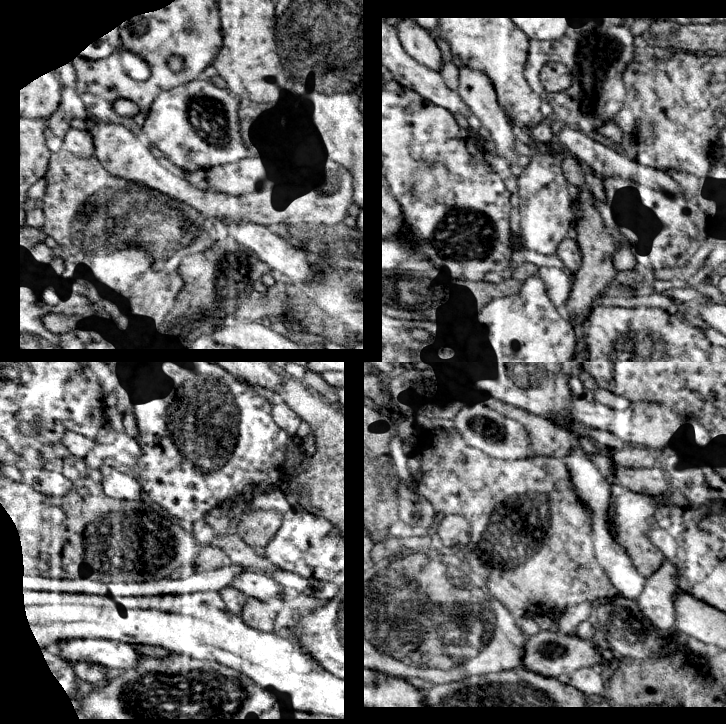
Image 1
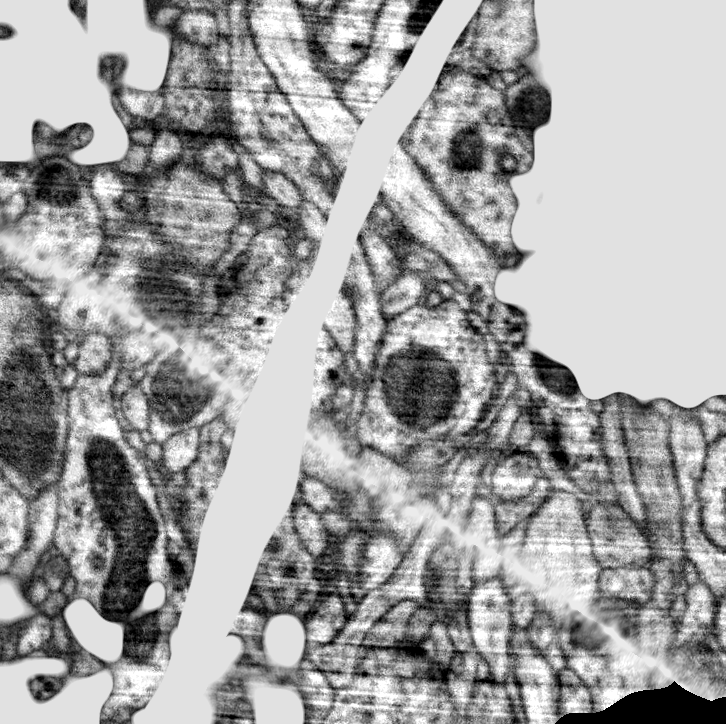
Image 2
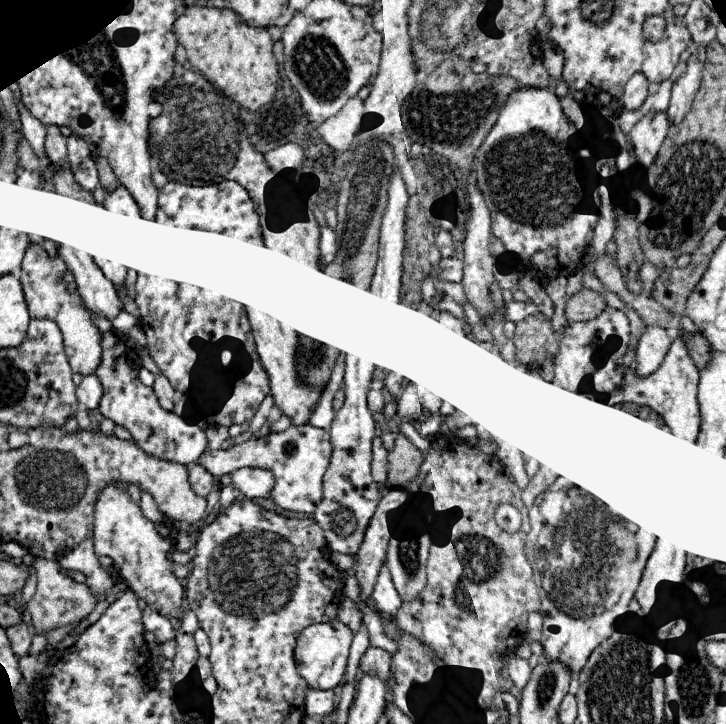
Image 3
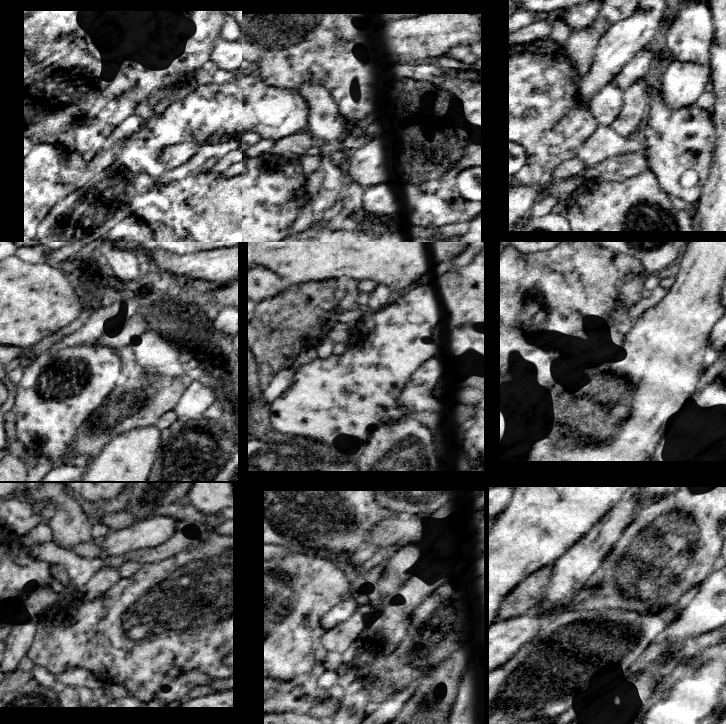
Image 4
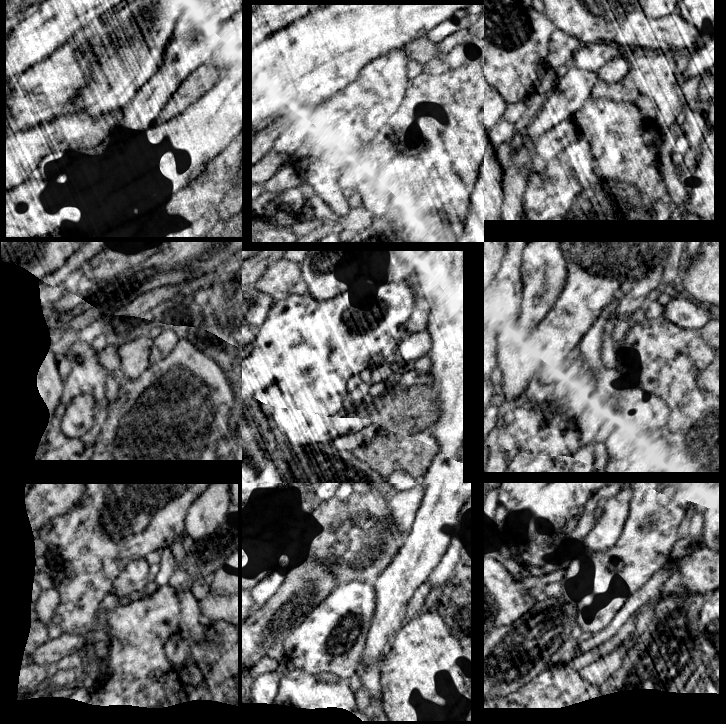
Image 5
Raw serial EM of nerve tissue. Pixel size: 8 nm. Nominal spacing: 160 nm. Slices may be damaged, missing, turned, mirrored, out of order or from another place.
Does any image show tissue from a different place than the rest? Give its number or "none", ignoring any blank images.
2

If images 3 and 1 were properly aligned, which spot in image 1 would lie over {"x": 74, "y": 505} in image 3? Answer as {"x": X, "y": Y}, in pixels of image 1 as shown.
{"x": 659, "y": 164}

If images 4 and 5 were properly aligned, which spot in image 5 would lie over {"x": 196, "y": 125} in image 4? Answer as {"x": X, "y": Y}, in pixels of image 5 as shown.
{"x": 632, "y": 538}

